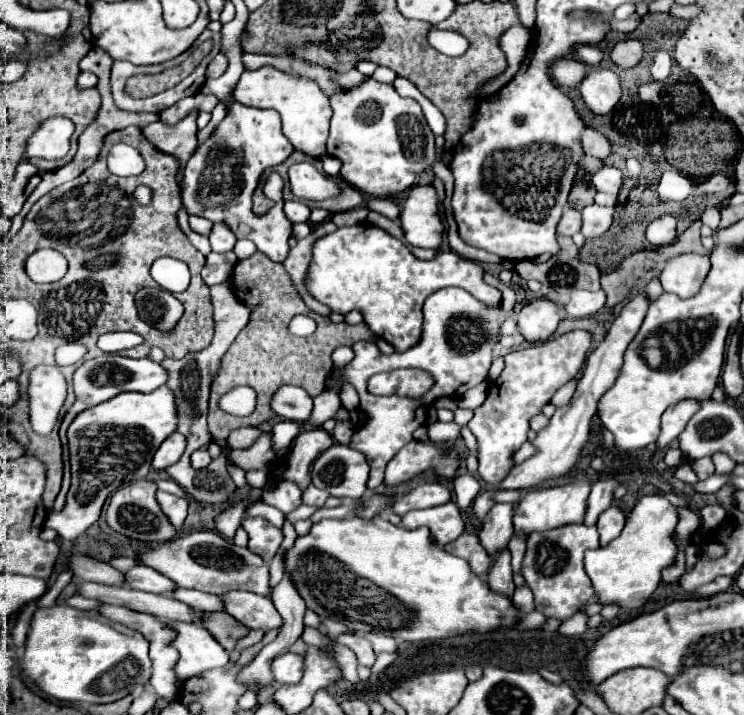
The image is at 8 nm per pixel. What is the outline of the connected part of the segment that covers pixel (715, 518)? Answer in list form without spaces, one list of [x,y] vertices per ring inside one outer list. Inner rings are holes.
[[[708,504],[700,510],[700,514],[702,514],[706,530],[714,530],[726,518],[726,510],[720,504]]]

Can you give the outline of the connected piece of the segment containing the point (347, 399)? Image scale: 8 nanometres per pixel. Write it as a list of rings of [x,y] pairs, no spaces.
[[[346,382],[346,388],[342,388],[340,398],[342,398],[342,406],[344,406],[348,412],[352,412],[352,410],[358,408],[358,392],[356,392],[356,388],[352,388],[350,382]]]

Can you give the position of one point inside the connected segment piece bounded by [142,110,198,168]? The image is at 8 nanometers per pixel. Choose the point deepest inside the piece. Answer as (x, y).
(179, 139)

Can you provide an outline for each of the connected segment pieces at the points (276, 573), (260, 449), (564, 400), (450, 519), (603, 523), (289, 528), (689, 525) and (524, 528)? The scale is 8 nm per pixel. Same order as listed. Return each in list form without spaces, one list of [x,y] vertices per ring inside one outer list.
[[[276,556],[272,562],[270,562],[270,584],[276,586],[280,580],[282,580],[282,556]]]
[[[264,432],[256,442],[254,446],[246,448],[246,450],[234,450],[232,452],[232,460],[236,466],[244,468],[246,472],[248,470],[264,470],[264,472],[270,472],[272,464],[276,460],[274,452],[270,450],[270,434]]]
[[[572,380],[572,382],[566,384],[566,386],[562,386],[562,388],[556,392],[556,396],[552,398],[552,404],[554,404],[554,406],[566,406],[566,404],[570,402],[574,390],[576,390],[576,380]]]
[[[446,502],[442,506],[434,506],[426,510],[412,510],[406,516],[402,516],[402,526],[408,530],[426,526],[434,542],[440,546],[456,540],[466,530],[460,508],[454,502]]]
[[[610,506],[606,512],[602,512],[596,526],[598,526],[598,534],[600,534],[600,546],[604,546],[622,532],[622,528],[624,528],[624,512],[620,508]]]
[[[284,518],[282,532],[284,532],[284,542],[282,542],[280,548],[290,548],[290,544],[294,544],[294,540],[296,540],[298,534],[296,534],[296,530],[294,530],[294,524],[292,524],[288,518]]]
[[[676,508],[676,510],[678,510],[678,516],[680,516],[676,532],[680,532],[682,538],[692,536],[698,530],[698,526],[700,526],[698,514],[694,510],[690,510],[690,508]]]
[[[578,474],[576,480],[568,486],[550,488],[550,490],[542,490],[542,492],[526,492],[526,496],[522,498],[522,502],[516,508],[516,514],[512,518],[514,534],[530,536],[532,532],[544,532],[550,528],[560,528],[564,524],[582,522],[584,512],[586,512],[586,496],[588,494],[590,494],[590,484],[584,474]]]

